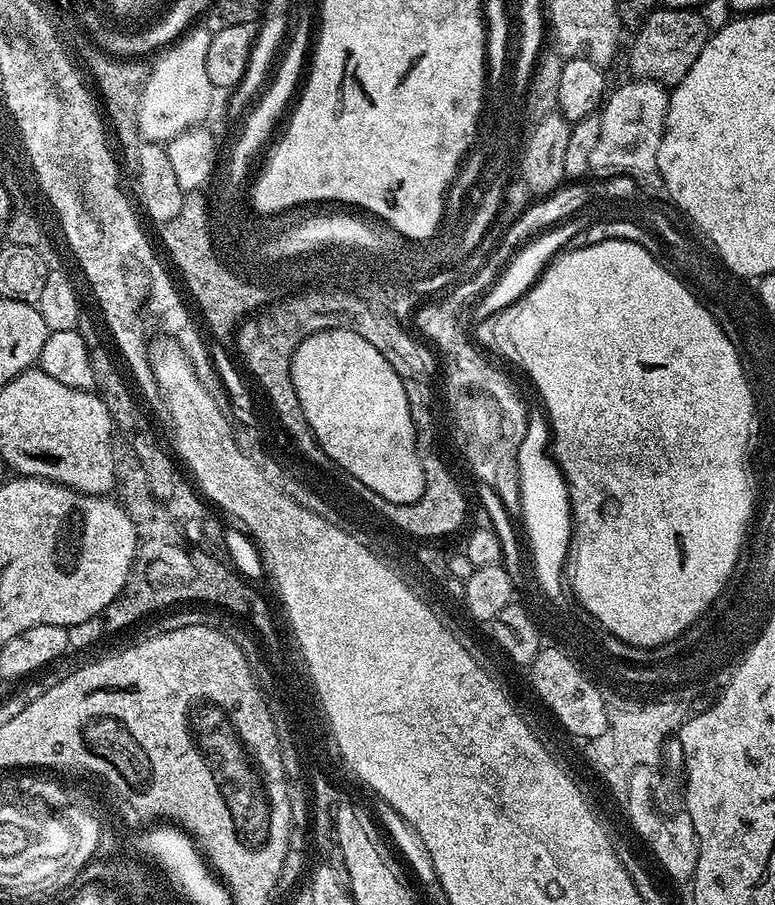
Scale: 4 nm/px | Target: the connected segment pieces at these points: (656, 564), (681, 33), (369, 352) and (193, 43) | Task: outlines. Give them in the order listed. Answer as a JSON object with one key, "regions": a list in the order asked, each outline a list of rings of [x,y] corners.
{"regions":[[[[632,238],[621,240],[603,240],[597,244],[586,244],[576,246],[573,252],[564,250],[559,253],[540,273],[544,284],[528,296],[525,304],[516,301],[513,304],[514,318],[512,320],[512,340],[516,340],[516,348],[520,348],[520,356],[524,356],[524,364],[528,364],[527,379],[534,387],[540,391],[540,396],[544,399],[542,408],[547,413],[547,419],[551,427],[551,451],[554,453],[555,461],[559,464],[564,473],[564,480],[568,486],[569,502],[571,504],[572,515],[572,537],[570,547],[570,574],[572,570],[572,588],[576,591],[574,596],[575,603],[579,604],[589,614],[593,616],[604,628],[606,632],[621,639],[622,642],[630,646],[640,648],[661,648],[671,640],[679,640],[684,635],[685,630],[704,615],[704,611],[715,602],[718,590],[723,589],[725,583],[732,577],[734,567],[734,557],[736,556],[736,528],[742,526],[744,514],[736,510],[736,502],[744,494],[744,384],[736,384],[738,381],[738,365],[736,359],[730,354],[728,344],[720,344],[720,336],[712,336],[712,320],[704,320],[704,312],[696,312],[696,304],[688,304],[688,295],[682,294],[680,281],[668,275],[665,267],[660,266],[659,262],[652,257],[637,241]]],[[[667,6],[649,11],[628,52],[631,75],[638,80],[654,80],[665,86],[675,86],[682,78],[686,78],[686,70],[694,66],[694,61],[698,59],[698,54],[702,54],[710,35],[710,27],[700,14],[690,8]]],[[[327,328],[308,336],[294,350],[290,379],[294,382],[294,390],[298,394],[298,402],[301,403],[302,414],[305,415],[308,431],[313,433],[315,443],[325,452],[323,455],[331,463],[342,471],[353,475],[363,485],[368,486],[370,490],[374,490],[374,494],[386,498],[386,502],[413,504],[418,502],[418,498],[422,498],[424,493],[424,467],[420,461],[417,448],[415,426],[412,424],[411,406],[409,404],[410,393],[404,389],[403,379],[394,370],[394,366],[390,366],[390,362],[386,362],[386,358],[382,358],[382,354],[378,354],[378,350],[374,350],[374,346],[370,346],[370,342],[366,342],[366,338],[362,338],[362,334],[354,334],[345,328]]],[[[199,27],[189,28],[176,43],[169,44],[151,61],[149,81],[141,92],[136,120],[137,133],[145,141],[164,144],[187,128],[203,125],[212,112],[214,89],[206,75],[206,53],[210,50],[213,29]]]]}

